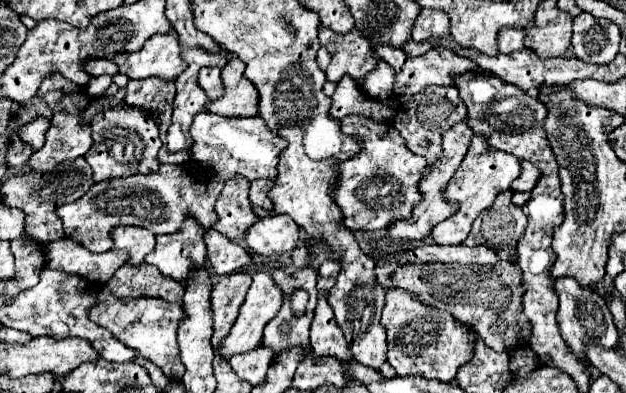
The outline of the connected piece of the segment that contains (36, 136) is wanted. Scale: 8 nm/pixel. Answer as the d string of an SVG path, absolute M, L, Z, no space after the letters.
M37 116L33 122L29 124L19 124L17 136L19 140L23 140L25 144L29 144L33 150L43 148L45 144L45 130L49 128L49 118L45 116Z

